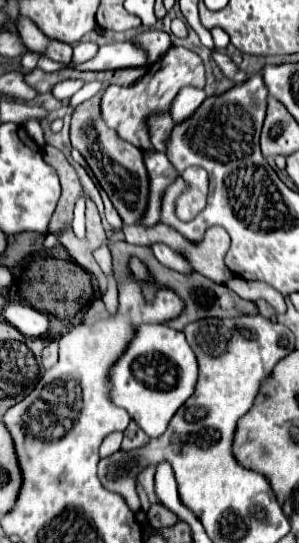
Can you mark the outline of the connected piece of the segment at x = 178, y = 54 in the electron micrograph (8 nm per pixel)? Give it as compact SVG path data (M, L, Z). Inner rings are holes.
M172 47L170 51L162 55L160 61L152 63L150 69L146 69L144 77L138 83L128 85L128 87L118 87L118 85L108 87L108 91L102 97L102 117L106 125L112 127L122 139L136 145L142 151L150 151L152 143L150 143L148 127L144 125L146 117L156 109L168 109L170 101L176 97L176 93L184 85L202 89L204 83L206 83L206 77L204 77L202 59L186 47Z

